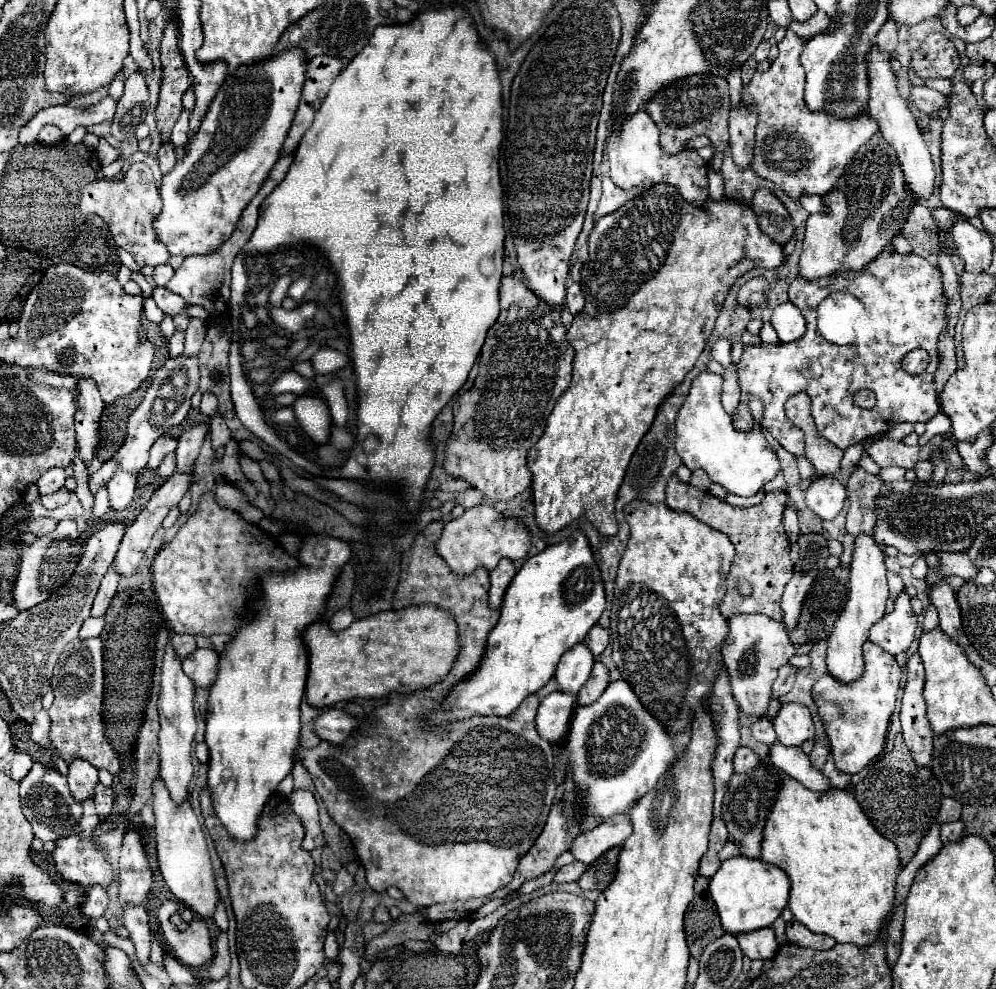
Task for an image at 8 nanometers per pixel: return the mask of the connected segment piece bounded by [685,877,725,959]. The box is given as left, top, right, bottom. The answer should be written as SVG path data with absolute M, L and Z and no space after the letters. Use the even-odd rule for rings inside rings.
M699 877L695 881L695 897L685 913L687 945L691 949L691 957L695 957L695 959L701 957L701 951L705 945L709 945L709 941L721 937L725 933L719 923L715 903L709 897L707 885L709 885L707 877Z

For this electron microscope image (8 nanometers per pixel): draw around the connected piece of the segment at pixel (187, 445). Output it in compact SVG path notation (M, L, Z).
M197 425L193 429L187 429L181 437L179 437L179 447L177 447L177 469L175 473L191 473L201 449L201 443L205 439L205 435L209 433L207 425Z

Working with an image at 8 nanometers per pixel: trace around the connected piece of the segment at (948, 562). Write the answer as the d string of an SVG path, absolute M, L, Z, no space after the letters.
M943 553L939 557L939 565L937 569L931 569L927 573L927 583L933 585L935 581L939 579L945 579L945 577L951 577L951 575L957 575L957 577L963 577L965 581L975 577L977 573L977 567L969 561L969 557L965 553Z

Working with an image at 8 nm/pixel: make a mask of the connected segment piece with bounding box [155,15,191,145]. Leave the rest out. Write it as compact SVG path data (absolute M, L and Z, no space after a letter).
M173 15L163 31L163 39L159 45L161 55L161 91L159 91L159 103L155 109L157 129L161 133L161 143L169 143L171 131L183 113L181 97L191 87L189 83L189 71L181 55L179 47L179 17Z

